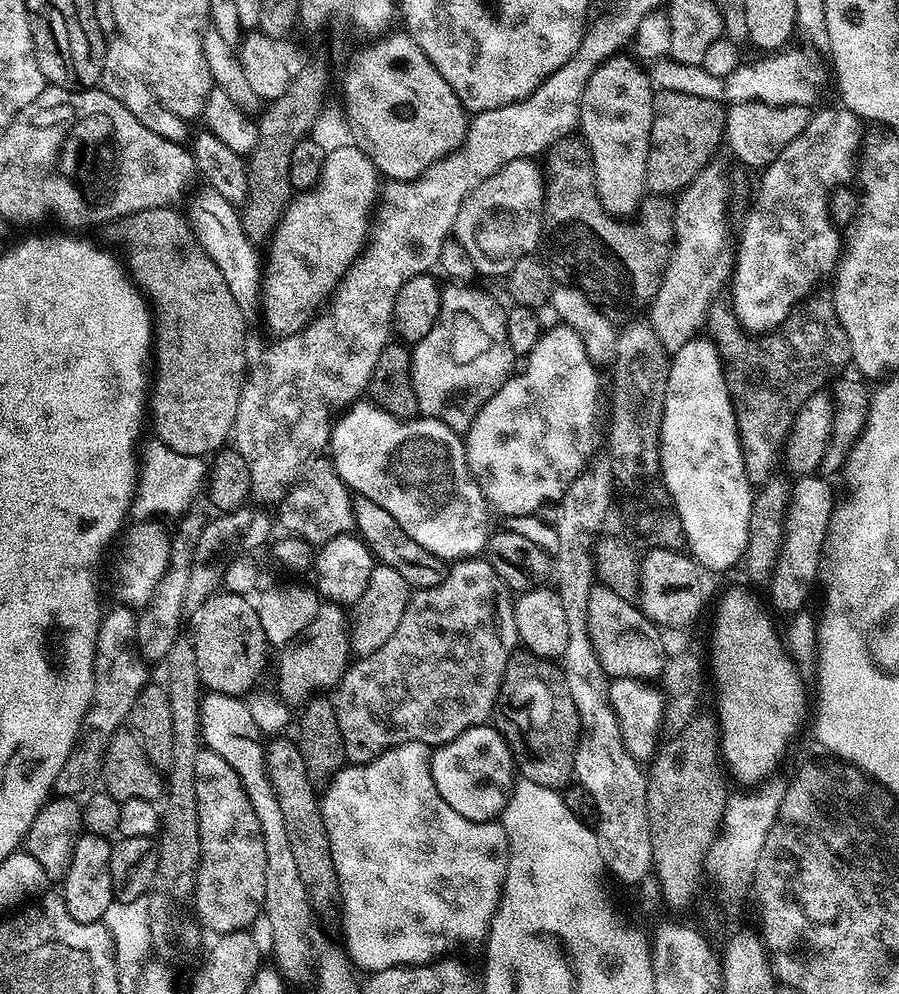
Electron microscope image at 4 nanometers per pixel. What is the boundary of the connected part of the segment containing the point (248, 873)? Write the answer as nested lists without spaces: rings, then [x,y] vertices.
[[[212,776],[210,782],[212,782],[210,788],[200,788],[196,792],[198,830],[200,831],[198,870],[204,873],[204,876],[201,876],[199,872],[195,873],[194,912],[196,916],[204,912],[204,919],[200,924],[208,920],[208,925],[212,924],[208,930],[209,933],[216,934],[219,928],[224,928],[227,932],[239,932],[236,924],[244,926],[244,920],[248,920],[251,925],[255,925],[261,919],[264,907],[266,872],[262,826],[259,824],[259,814],[251,806],[240,780],[234,788],[220,786],[218,776]]]

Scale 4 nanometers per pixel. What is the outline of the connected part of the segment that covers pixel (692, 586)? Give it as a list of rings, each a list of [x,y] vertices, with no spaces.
[[[648,548],[645,553],[639,561],[639,609],[661,629],[690,627],[699,618],[700,611],[707,606],[708,599],[710,604],[717,595],[717,577],[711,568],[700,565],[680,550]]]

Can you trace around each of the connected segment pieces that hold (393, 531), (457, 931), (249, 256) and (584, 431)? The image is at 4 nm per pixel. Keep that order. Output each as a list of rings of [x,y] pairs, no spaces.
[[[352,496],[352,511],[354,513],[354,528],[361,540],[372,551],[373,557],[379,563],[390,566],[406,578],[406,582],[416,590],[438,586],[444,581],[446,571],[445,561],[428,553],[413,539],[406,536],[405,531],[381,506],[375,505],[370,498]]]
[[[385,754],[376,760],[371,760],[369,764],[354,764],[341,768],[335,776],[331,777],[327,785],[329,788],[322,792],[320,806],[330,842],[330,854],[334,858],[336,880],[340,884],[338,900],[341,905],[344,903],[345,945],[343,944],[343,947],[348,957],[352,959],[353,965],[357,969],[365,968],[365,973],[368,974],[381,972],[387,968],[422,965],[425,957],[434,958],[440,954],[441,948],[447,947],[457,938],[475,938],[476,935],[481,935],[496,901],[496,887],[507,876],[509,849],[506,830],[503,829],[502,824],[498,822],[495,828],[476,828],[479,820],[462,818],[462,814],[451,809],[443,798],[436,795],[435,791],[428,790],[425,796],[420,792],[412,793],[408,788],[414,787],[419,782],[420,776],[416,772],[407,772],[404,769],[403,758],[396,755],[400,754]]]
[[[204,189],[196,202],[196,210],[192,212],[192,218],[198,224],[198,234],[208,252],[214,256],[214,260],[222,266],[227,280],[230,280],[229,288],[232,295],[236,296],[240,308],[244,310],[242,316],[245,325],[259,323],[260,320],[260,281],[262,268],[258,262],[257,247],[252,244],[244,234],[237,207],[224,199],[216,190]]]
[[[565,326],[547,329],[526,361],[524,372],[517,371],[498,389],[494,398],[478,410],[466,433],[469,470],[488,504],[495,511],[497,508],[501,517],[530,516],[539,513],[539,508],[551,500],[563,501],[567,488],[593,459],[592,447],[596,444],[598,368],[587,356],[575,330]]]

